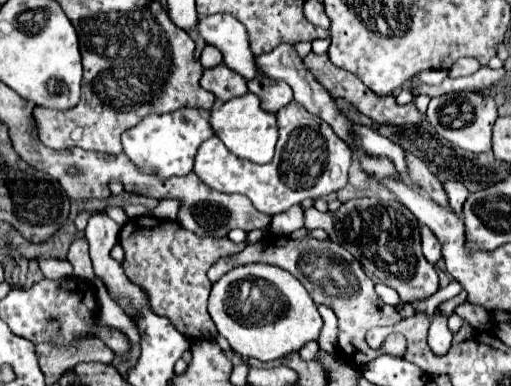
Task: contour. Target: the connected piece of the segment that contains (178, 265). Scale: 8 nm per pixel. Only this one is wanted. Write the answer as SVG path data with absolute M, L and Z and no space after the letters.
M154 216L130 218L120 230L120 244L124 248L124 272L126 276L144 288L150 296L152 310L158 316L166 316L172 324L190 340L198 342L204 338L216 338L214 322L206 310L212 282L208 280L208 268L222 256L242 252L248 242L234 244L228 238L202 238L194 232L186 232L172 220L160 220Z

